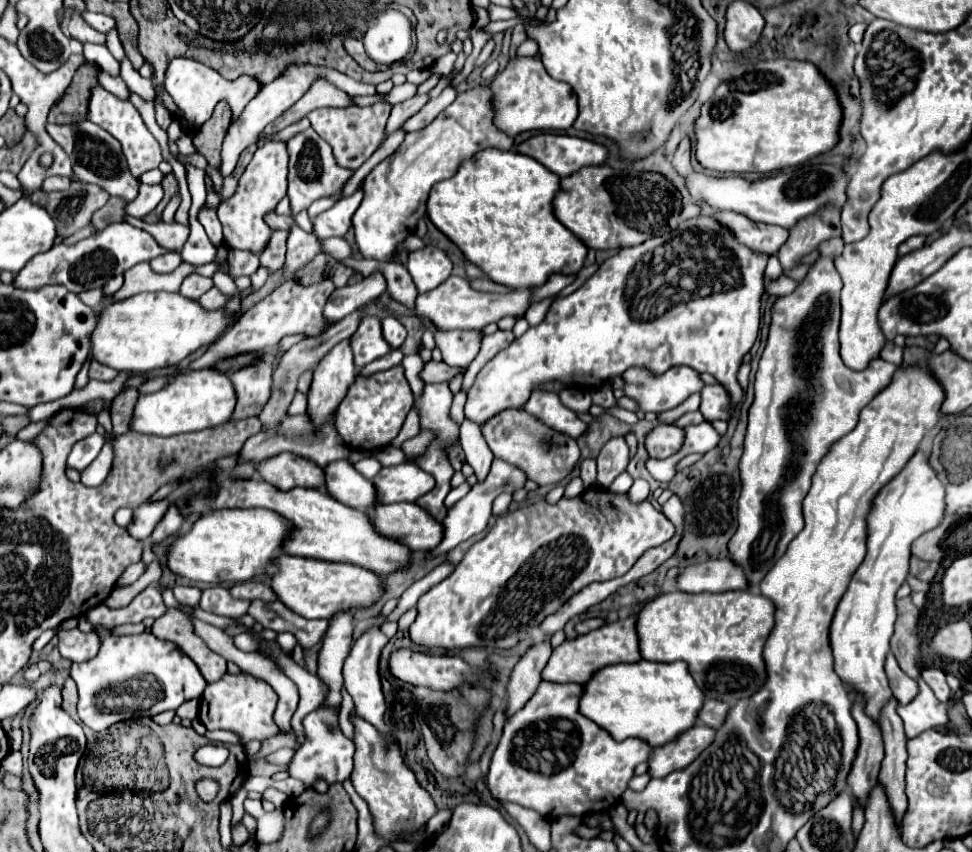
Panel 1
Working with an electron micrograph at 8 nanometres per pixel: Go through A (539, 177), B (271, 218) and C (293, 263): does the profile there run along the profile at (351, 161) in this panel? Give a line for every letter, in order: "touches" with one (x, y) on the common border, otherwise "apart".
A: apart
B: apart
C: apart

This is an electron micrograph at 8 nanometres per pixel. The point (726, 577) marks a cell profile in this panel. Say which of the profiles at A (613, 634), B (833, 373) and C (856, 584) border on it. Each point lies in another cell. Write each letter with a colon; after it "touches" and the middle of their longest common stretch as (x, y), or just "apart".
A: apart
B: touches (741, 570)
C: apart

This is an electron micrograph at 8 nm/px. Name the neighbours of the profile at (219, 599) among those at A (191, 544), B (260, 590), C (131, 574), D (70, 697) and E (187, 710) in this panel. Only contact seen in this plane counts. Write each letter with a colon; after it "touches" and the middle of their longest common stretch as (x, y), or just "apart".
A: touches (217, 583)
B: touches (236, 598)
C: apart
D: apart
E: apart

